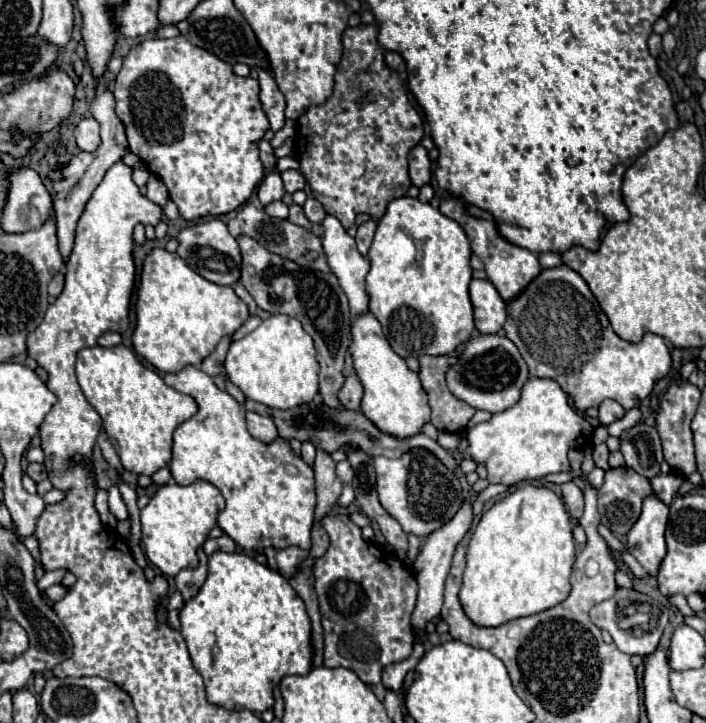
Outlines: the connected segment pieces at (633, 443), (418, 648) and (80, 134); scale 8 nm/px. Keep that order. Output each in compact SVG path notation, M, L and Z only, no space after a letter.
M637 423L629 431L621 433L621 453L625 465L637 471L639 475L653 479L659 475L659 465L663 463L661 441L655 427L647 427L645 423Z
M413 629L413 635L415 635L417 639L415 639L415 649L413 649L411 657L405 659L405 661L401 661L401 663L393 663L393 665L385 667L385 671L383 671L383 685L389 687L389 689L393 689L395 693L401 689L405 675L417 665L417 661L419 661L421 655L425 653L425 649L423 649L423 639L421 639L419 631Z
M93 117L83 119L77 129L75 129L75 139L77 145L83 151L95 151L101 145L101 137L99 137L99 123Z

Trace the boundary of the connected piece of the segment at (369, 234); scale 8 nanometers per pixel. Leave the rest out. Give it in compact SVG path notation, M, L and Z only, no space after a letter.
M367 221L367 223L359 225L355 241L357 241L357 249L361 255L367 255L371 241L373 241L373 235L375 235L375 221Z

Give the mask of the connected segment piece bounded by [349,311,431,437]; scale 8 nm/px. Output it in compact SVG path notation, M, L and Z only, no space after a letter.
M363 313L355 317L351 325L351 345L349 353L353 357L353 369L363 385L361 411L381 427L381 431L389 431L389 435L409 437L417 435L421 427L429 421L431 409L427 403L425 389L421 387L419 375L413 373L405 359L401 359L385 339L381 331L381 323L373 313Z

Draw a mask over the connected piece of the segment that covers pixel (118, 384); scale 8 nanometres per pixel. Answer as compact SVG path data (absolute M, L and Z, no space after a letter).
M125 345L85 347L77 353L77 379L95 411L103 419L121 465L135 475L153 475L171 461L173 431L177 425L197 413L193 397L167 387L163 379L141 361Z

